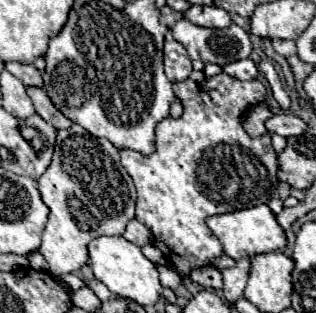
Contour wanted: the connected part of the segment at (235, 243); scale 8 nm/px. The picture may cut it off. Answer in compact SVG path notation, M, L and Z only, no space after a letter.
M256 205L250 209L234 211L234 213L224 213L224 215L214 215L206 219L208 227L212 233L218 237L218 241L224 247L224 253L232 257L234 261L246 255L258 255L258 253L270 253L270 251L280 251L286 247L286 235L282 227L278 225L276 217L272 215L268 205Z

